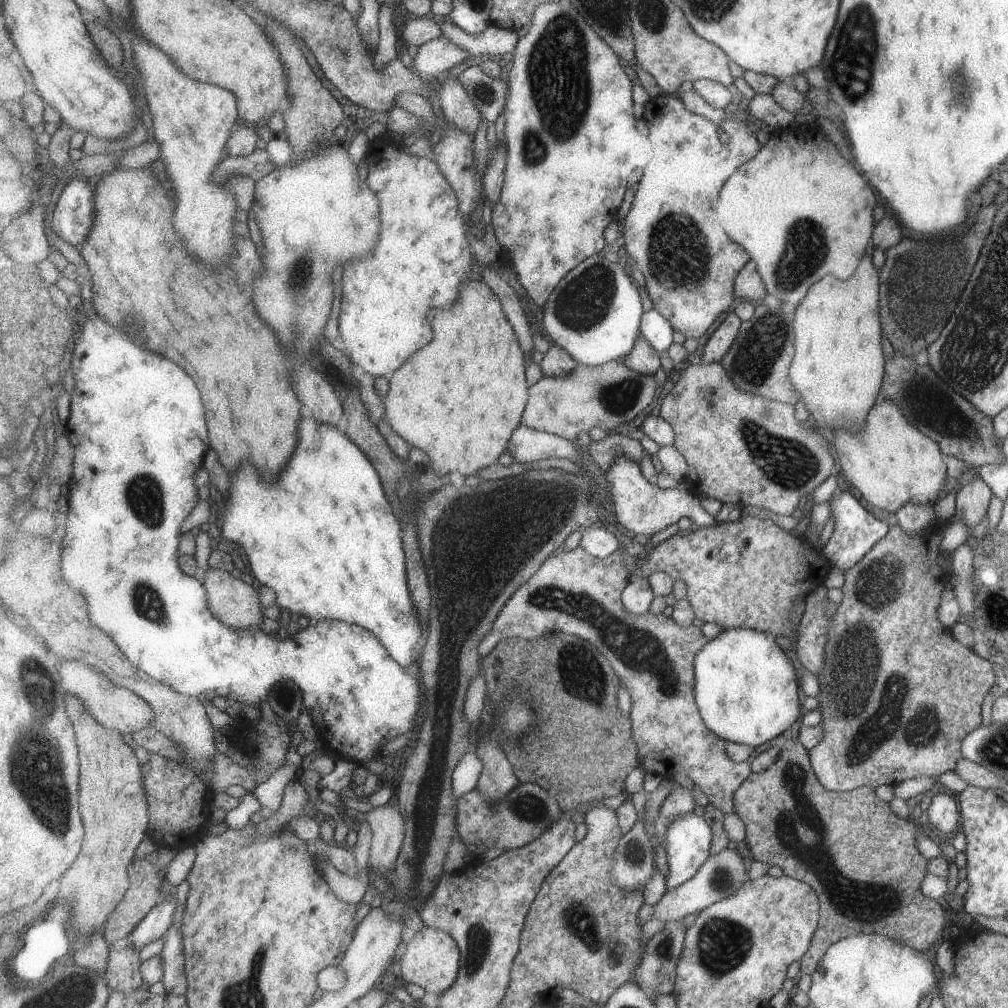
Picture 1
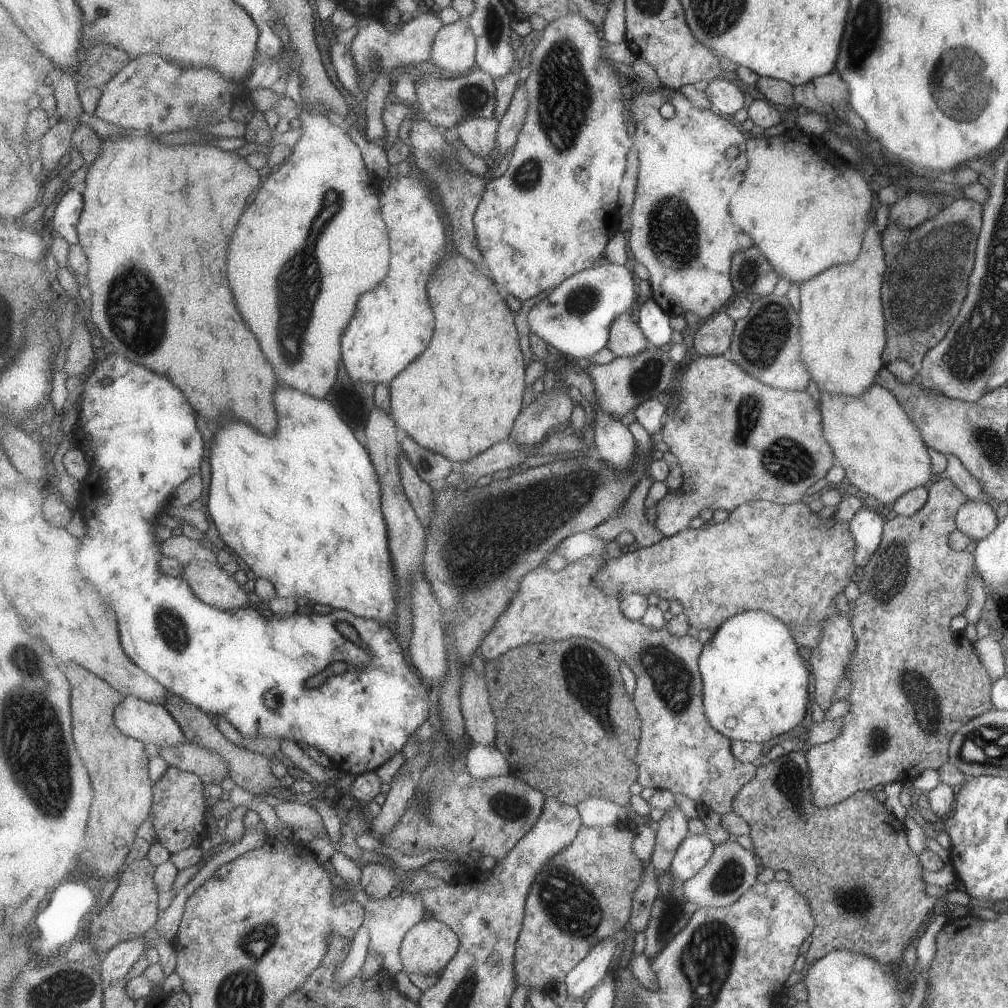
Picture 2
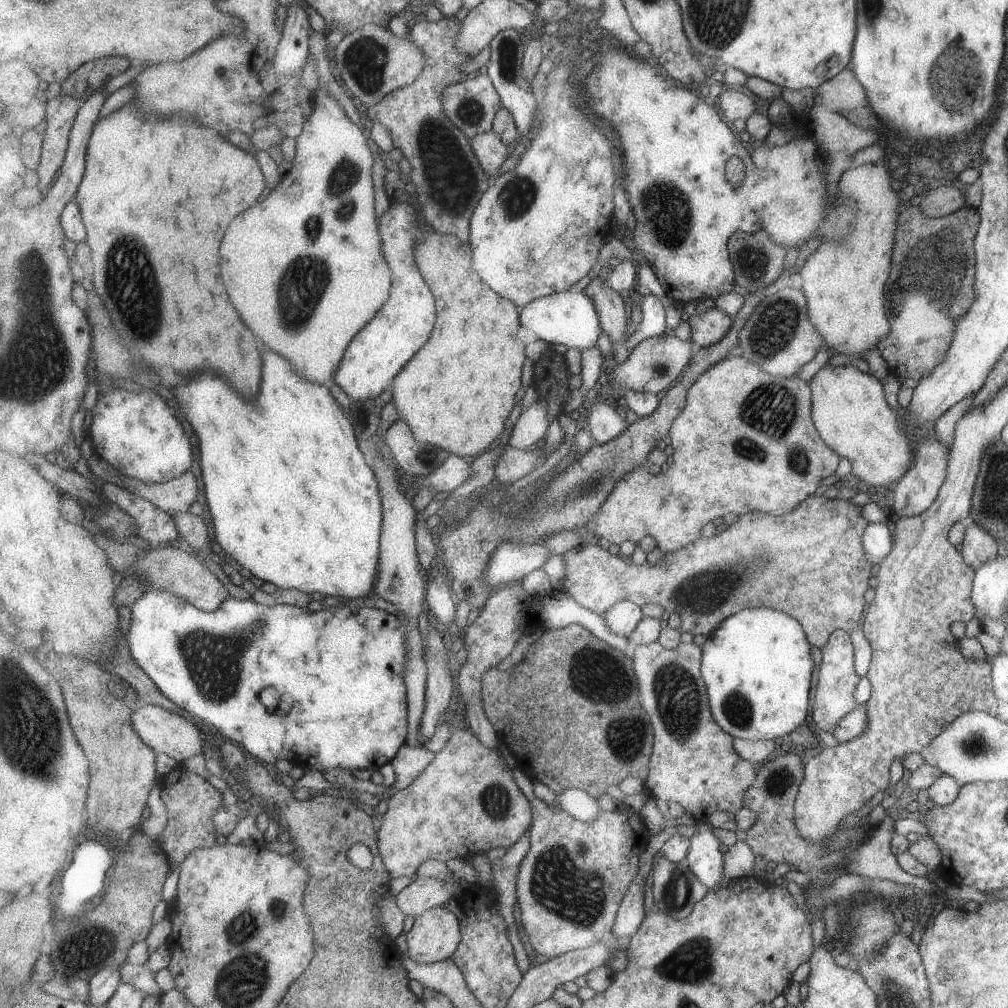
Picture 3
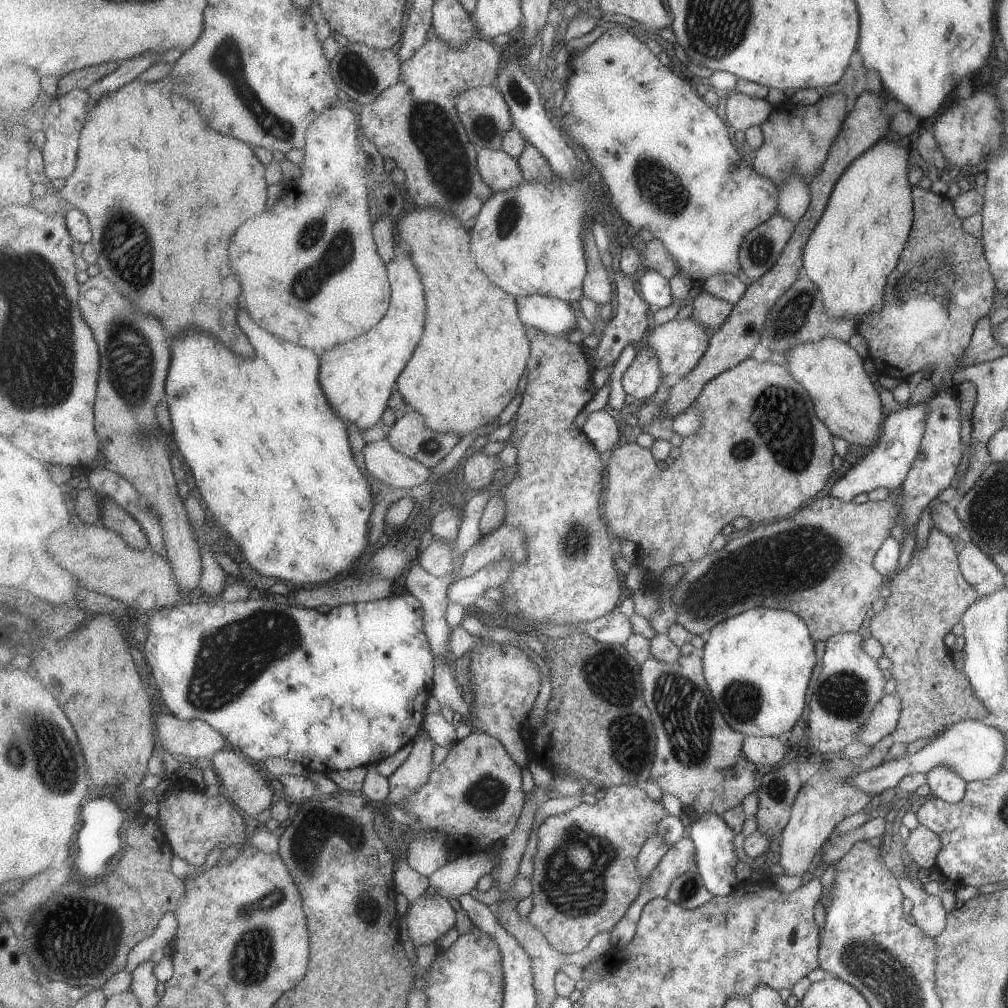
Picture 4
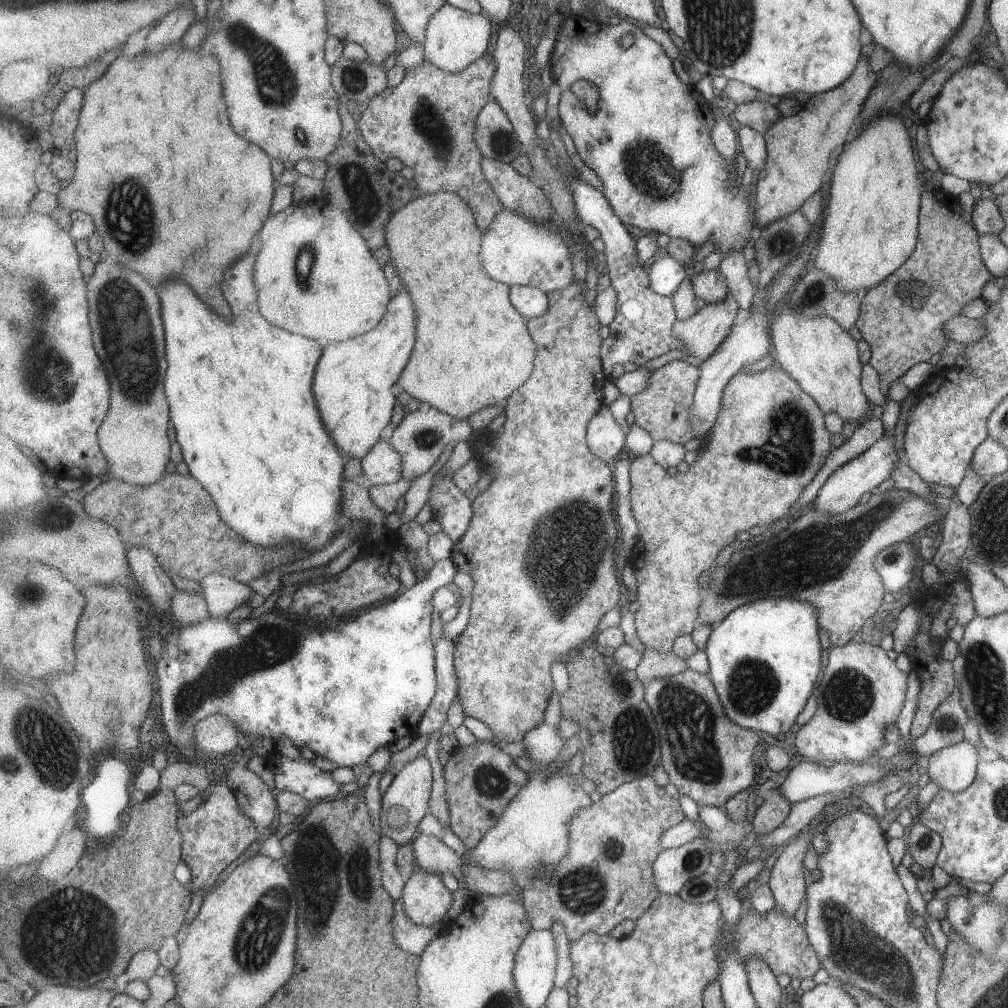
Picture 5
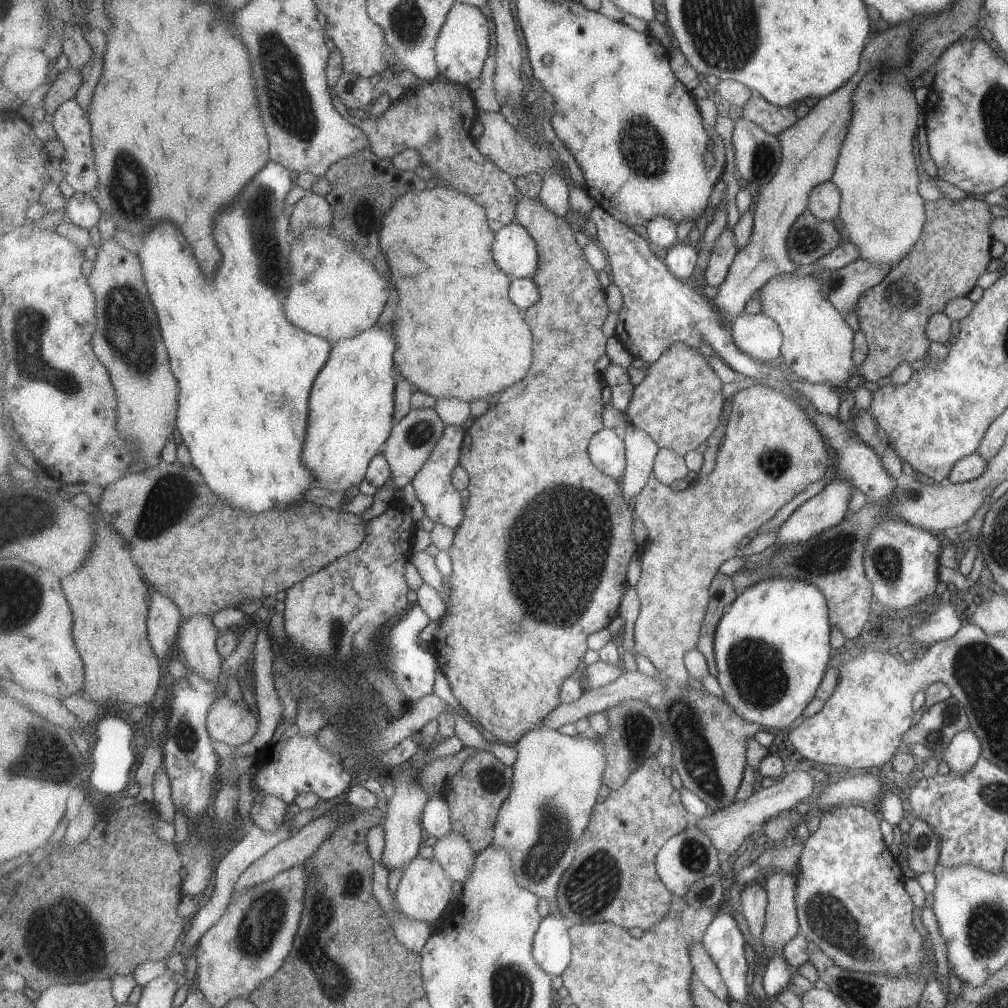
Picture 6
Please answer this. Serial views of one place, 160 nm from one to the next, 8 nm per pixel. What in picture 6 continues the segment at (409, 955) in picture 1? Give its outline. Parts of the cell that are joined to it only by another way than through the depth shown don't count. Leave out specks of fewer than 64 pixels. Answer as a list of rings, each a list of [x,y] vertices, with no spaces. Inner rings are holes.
[[[418,855],[406,866],[396,892],[396,904],[407,917],[416,921],[435,922],[452,902],[453,880],[443,865],[434,857],[427,859]]]

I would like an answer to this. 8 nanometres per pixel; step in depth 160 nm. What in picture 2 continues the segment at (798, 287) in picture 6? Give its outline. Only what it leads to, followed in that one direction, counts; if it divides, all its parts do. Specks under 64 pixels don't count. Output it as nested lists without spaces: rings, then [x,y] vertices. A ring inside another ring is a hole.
[[[873,382],[863,395],[821,393],[818,407],[823,418],[825,440],[833,449],[844,476],[864,496],[872,496],[883,504],[893,504],[907,491],[927,487],[932,466],[923,440],[919,438],[920,432],[886,388]]]

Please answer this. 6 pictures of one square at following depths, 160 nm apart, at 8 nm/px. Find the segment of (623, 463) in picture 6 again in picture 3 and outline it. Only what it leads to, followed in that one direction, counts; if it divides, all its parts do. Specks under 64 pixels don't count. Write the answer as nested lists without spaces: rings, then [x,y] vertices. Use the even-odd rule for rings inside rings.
[[[597,402],[589,413],[587,422],[595,440],[599,445],[603,445],[619,438],[629,428],[631,420],[623,418],[611,406],[600,405]]]

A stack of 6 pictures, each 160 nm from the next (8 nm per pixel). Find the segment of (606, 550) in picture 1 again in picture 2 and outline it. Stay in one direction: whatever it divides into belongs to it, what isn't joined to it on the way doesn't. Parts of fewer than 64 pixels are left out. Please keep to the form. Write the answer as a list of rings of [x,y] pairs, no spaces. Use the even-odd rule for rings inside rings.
[[[592,530],[575,533],[557,546],[555,552],[549,558],[554,554],[561,554],[569,563],[572,563],[581,557],[600,556],[604,554],[603,548],[607,546],[607,543],[607,540],[594,536]]]

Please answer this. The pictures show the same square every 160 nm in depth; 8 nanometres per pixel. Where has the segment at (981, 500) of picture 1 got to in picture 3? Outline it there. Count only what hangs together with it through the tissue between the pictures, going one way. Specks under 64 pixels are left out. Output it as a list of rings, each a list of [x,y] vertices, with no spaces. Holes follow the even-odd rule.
[[[968,521],[962,539],[963,548],[960,548],[961,557],[964,558],[965,564],[969,568],[975,570],[985,564],[985,562],[993,562],[997,556],[997,542],[991,534],[987,534],[983,530],[983,526],[979,528],[978,522]]]

